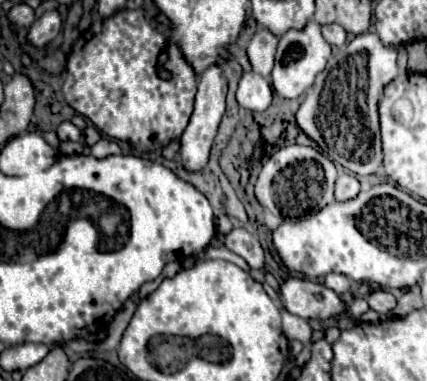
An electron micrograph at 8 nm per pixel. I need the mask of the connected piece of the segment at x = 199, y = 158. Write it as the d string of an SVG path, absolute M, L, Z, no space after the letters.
M210 65L198 79L198 93L196 93L196 103L194 103L194 113L190 117L188 127L184 129L182 137L180 137L180 161L184 165L186 171L200 171L204 169L204 165L208 163L210 157L210 149L220 125L220 119L224 115L226 109L226 79L222 73L220 65Z

